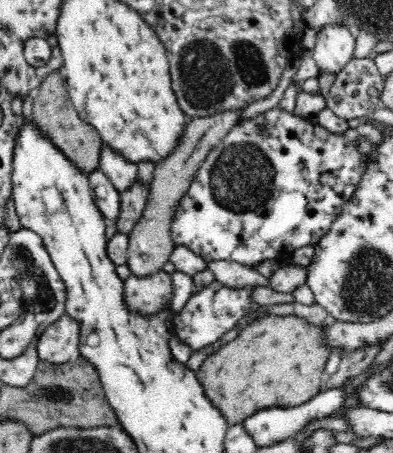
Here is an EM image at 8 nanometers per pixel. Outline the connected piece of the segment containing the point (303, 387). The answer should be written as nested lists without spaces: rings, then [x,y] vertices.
[[[261,313],[239,331],[234,340],[211,353],[195,371],[207,398],[227,419],[229,425],[243,422],[257,410],[271,407],[296,407],[311,400],[319,392],[324,366],[332,350],[326,338],[327,324],[311,324],[293,314],[279,316]]]

